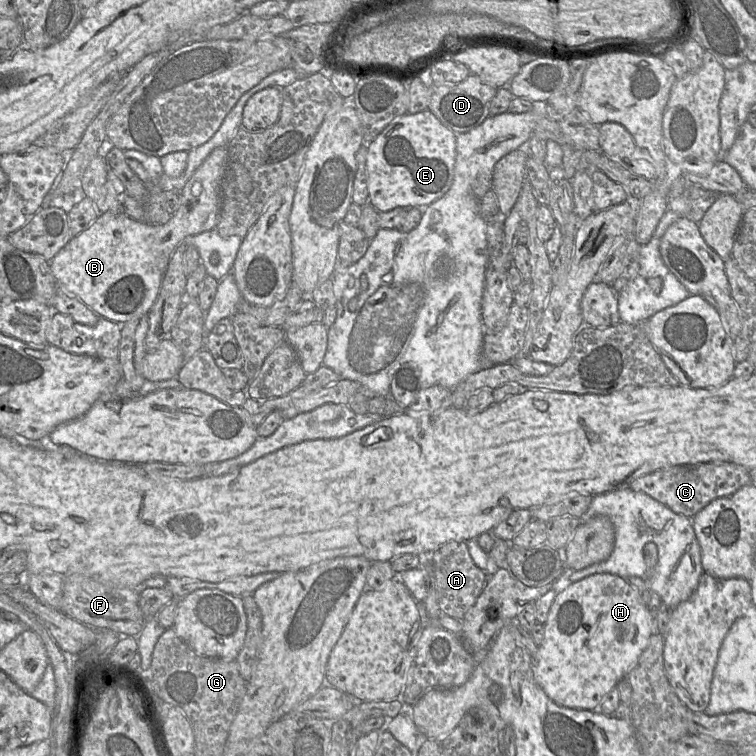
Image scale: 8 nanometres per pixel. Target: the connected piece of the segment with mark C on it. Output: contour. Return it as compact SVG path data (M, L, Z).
M715 461L663 468L639 477L629 485L629 488L648 494L679 515L693 518L711 501L730 496L750 483L750 469L731 462Z

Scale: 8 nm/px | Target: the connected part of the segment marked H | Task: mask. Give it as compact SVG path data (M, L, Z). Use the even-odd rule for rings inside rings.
M599 573L562 586L550 608L545 623L544 641L533 658L533 672L538 685L560 706L599 711L604 697L635 667L650 637L655 633L655 619L637 590L626 578Z

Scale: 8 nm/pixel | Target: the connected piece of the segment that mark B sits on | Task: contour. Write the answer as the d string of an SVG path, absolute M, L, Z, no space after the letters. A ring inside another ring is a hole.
M218 147L214 149L209 156L203 161L203 163L197 168L192 177L188 180L186 185L181 191L181 204L177 212L167 221L165 224L150 224L147 222L140 222L132 219L124 212L105 212L99 215L99 217L82 233L78 236L73 237L50 261L51 272L58 284L58 287L62 288L64 291L72 296L78 298L86 306L88 306L92 311L94 311L99 317L108 319L110 321L117 322L122 325L132 319L139 318L144 314L147 314L155 303L162 279L168 267L170 258L182 242L188 241L189 239L197 234L205 231L214 230L218 223L219 212L221 208L221 193L220 193L220 183L222 175L225 169L225 163L227 159L227 148Z

